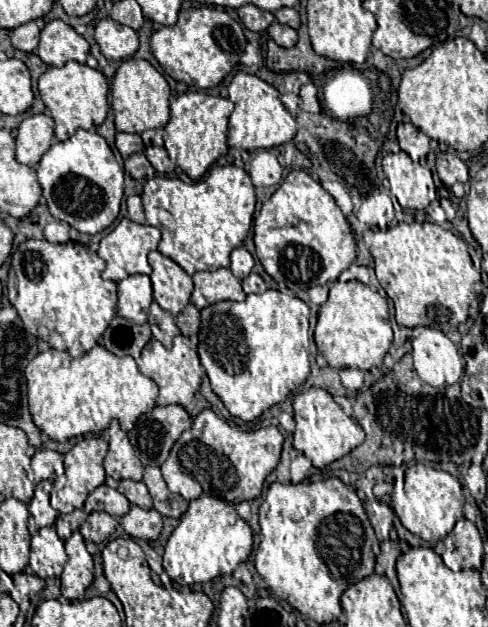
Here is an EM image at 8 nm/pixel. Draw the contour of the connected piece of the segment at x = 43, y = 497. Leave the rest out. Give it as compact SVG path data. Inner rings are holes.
M36 487L36 493L34 493L32 501L28 503L28 511L30 515L28 530L31 535L34 535L40 527L54 525L54 521L58 517L58 511L52 509L50 499L42 487Z

